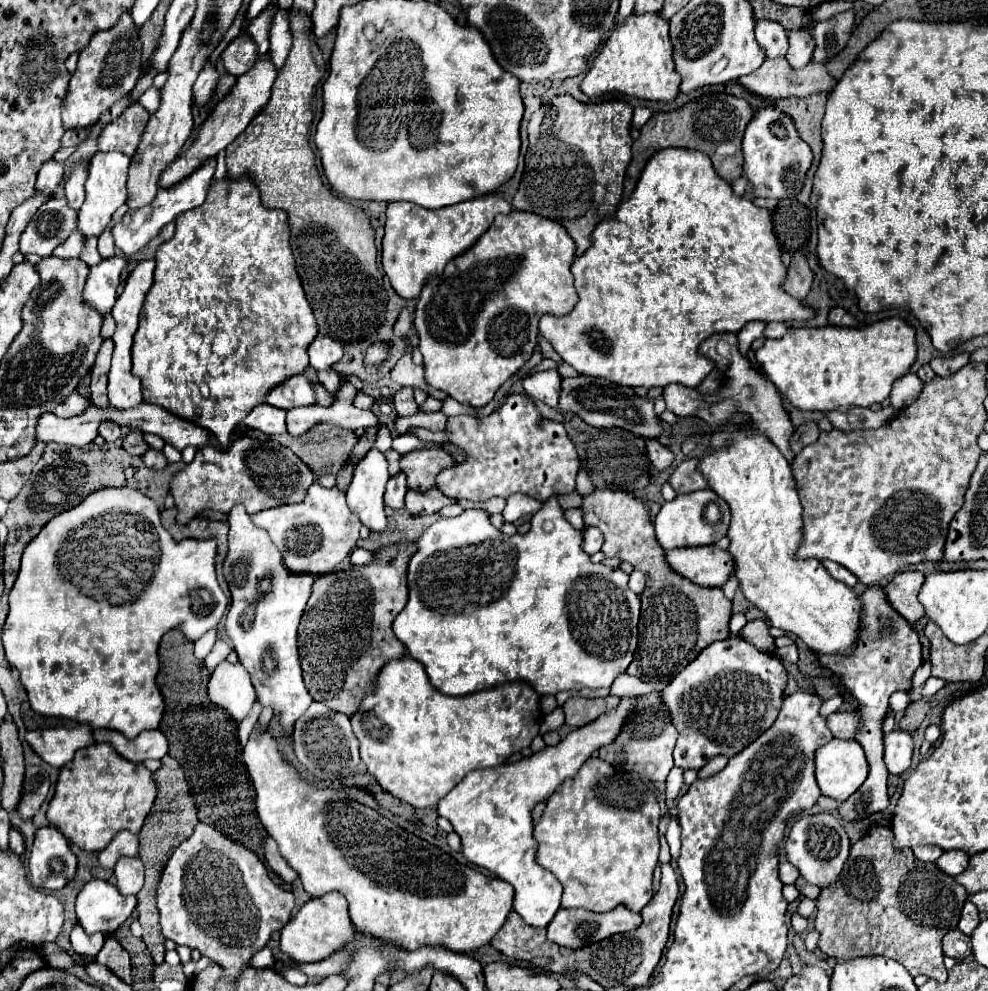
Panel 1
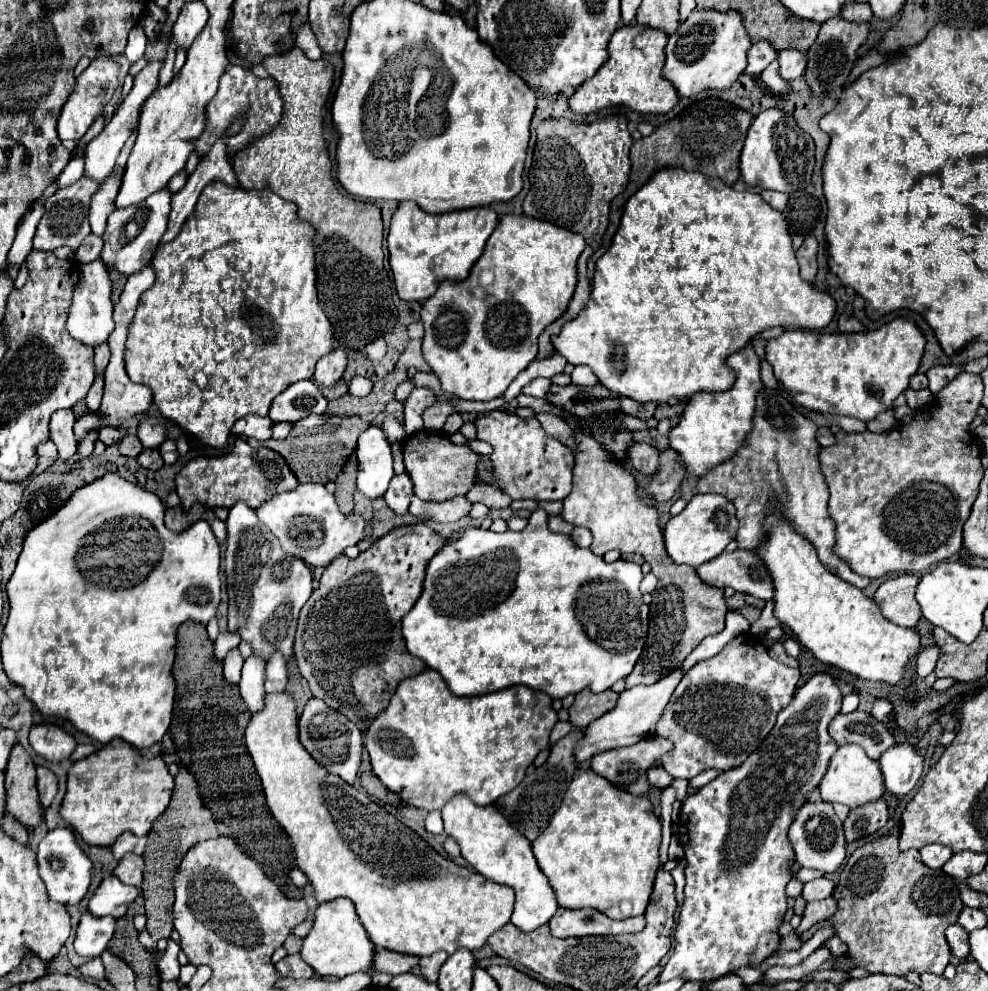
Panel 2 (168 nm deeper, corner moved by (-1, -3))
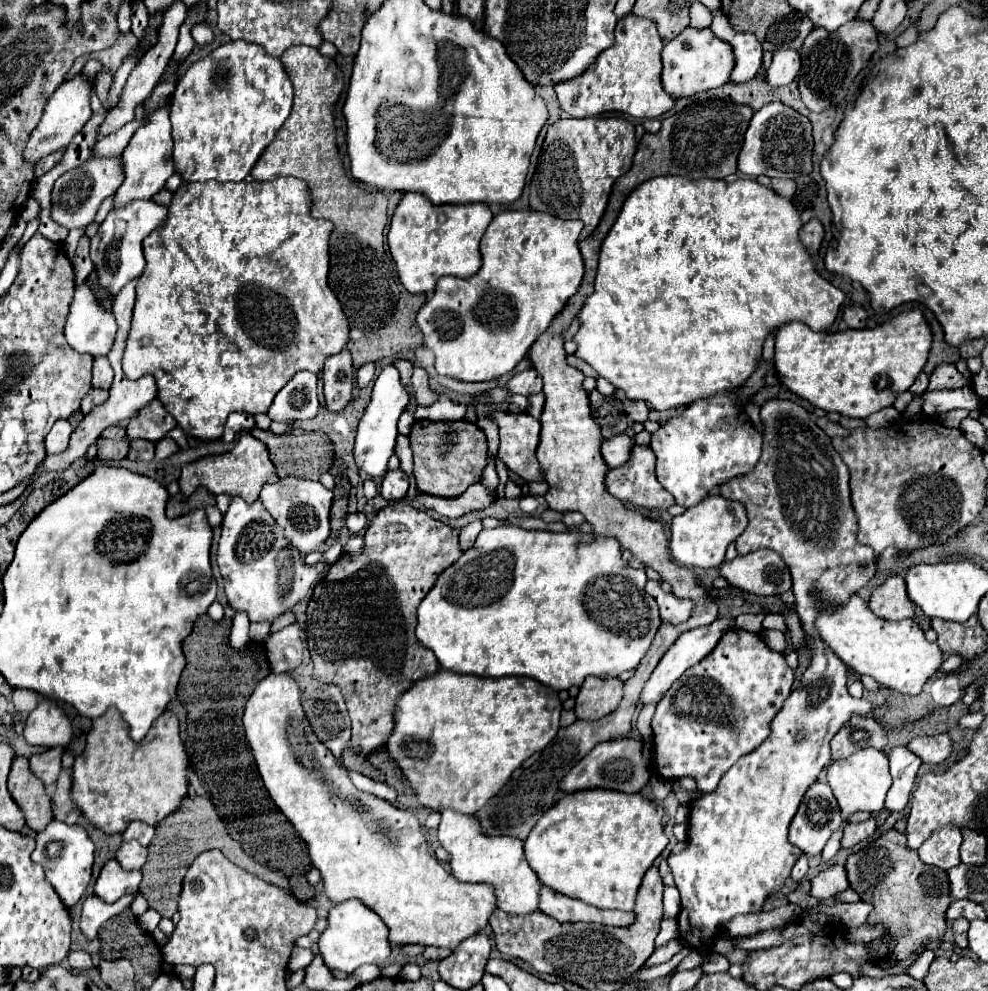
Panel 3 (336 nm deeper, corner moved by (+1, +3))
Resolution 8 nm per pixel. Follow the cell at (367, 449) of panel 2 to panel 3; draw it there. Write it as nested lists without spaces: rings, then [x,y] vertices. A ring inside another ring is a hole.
[[[395,365],[385,367],[373,385],[371,403],[365,409],[355,437],[355,463],[361,473],[369,477],[383,477],[387,473],[387,461],[393,455],[395,437],[397,437],[397,419],[405,411],[405,405],[409,403],[409,391],[399,381],[399,371]]]

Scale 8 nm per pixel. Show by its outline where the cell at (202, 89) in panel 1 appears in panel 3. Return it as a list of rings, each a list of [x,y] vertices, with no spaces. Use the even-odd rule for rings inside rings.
[[[171,99],[165,107],[159,107],[157,111],[151,111],[145,123],[135,131],[129,145],[123,151],[123,169],[125,179],[121,187],[115,193],[115,207],[121,207],[133,199],[151,199],[155,193],[159,193],[165,187],[165,181],[175,173],[173,163],[173,139],[171,139],[171,127],[167,127],[167,115],[169,115]]]

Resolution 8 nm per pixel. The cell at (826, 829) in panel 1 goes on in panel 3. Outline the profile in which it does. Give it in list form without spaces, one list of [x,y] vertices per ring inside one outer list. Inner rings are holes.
[[[813,783],[789,827],[789,841],[805,855],[819,855],[843,817],[827,783]]]

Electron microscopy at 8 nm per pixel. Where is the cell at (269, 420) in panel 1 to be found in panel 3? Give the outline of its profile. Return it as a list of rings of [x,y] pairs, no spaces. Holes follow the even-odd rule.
[[[235,413],[235,415],[229,415],[227,423],[225,423],[225,431],[223,431],[223,441],[233,441],[235,435],[245,429],[253,429],[255,427],[255,419],[251,415],[243,415],[243,413]]]

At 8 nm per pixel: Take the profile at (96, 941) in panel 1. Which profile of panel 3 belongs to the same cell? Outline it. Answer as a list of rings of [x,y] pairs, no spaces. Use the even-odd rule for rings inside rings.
[[[95,895],[87,897],[87,899],[83,901],[81,923],[79,923],[81,933],[85,935],[85,939],[93,941],[93,939],[97,937],[97,933],[99,933],[99,927],[101,927],[105,921],[109,921],[111,917],[117,917],[131,901],[133,901],[131,895],[127,895],[127,897],[123,897],[123,899],[115,901],[115,903],[103,903],[103,901],[99,901]]]

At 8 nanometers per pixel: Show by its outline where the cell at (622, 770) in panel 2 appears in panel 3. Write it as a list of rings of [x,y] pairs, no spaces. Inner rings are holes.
[[[613,739],[613,741],[603,741],[599,743],[593,751],[589,751],[587,757],[583,757],[565,777],[563,777],[563,791],[573,793],[579,789],[589,789],[589,787],[603,787],[603,789],[617,789],[623,793],[639,793],[641,787],[649,781],[651,773],[645,769],[641,761],[641,739]]]

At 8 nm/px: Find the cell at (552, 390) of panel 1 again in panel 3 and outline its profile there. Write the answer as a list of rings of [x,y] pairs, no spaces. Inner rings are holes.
[[[529,369],[529,371],[523,371],[523,373],[517,373],[509,383],[507,383],[507,389],[511,393],[521,393],[521,395],[533,395],[533,393],[539,393],[543,389],[543,377],[535,371],[535,369]]]

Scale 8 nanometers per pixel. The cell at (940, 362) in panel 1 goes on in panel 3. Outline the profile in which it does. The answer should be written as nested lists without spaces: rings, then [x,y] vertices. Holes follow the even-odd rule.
[[[943,363],[943,365],[937,365],[935,371],[931,373],[927,391],[937,391],[937,389],[957,389],[957,387],[963,387],[963,385],[969,385],[969,381],[961,377],[961,373],[955,369],[955,365]]]

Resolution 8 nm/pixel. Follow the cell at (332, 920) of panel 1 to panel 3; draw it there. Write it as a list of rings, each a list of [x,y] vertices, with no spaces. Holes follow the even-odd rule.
[[[357,899],[337,903],[329,911],[327,927],[317,941],[317,949],[319,949],[319,955],[323,957],[323,963],[331,971],[341,971],[347,975],[351,975],[355,969],[359,969],[365,963],[381,965],[391,953],[385,923],[381,923],[381,919]]]

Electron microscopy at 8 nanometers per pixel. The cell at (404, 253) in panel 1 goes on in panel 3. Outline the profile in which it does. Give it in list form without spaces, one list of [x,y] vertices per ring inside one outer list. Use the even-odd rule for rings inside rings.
[[[405,193],[401,203],[397,205],[387,241],[389,251],[393,255],[393,261],[397,265],[397,275],[403,287],[409,293],[431,293],[435,289],[435,283],[443,275],[451,277],[471,277],[481,267],[481,253],[479,253],[479,241],[485,233],[485,227],[491,223],[493,213],[485,203],[471,203],[471,205],[433,205],[427,201],[427,197],[421,197],[419,193]]]

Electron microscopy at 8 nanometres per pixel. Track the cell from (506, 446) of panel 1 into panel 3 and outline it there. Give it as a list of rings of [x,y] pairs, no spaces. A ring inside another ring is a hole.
[[[493,409],[489,415],[499,427],[499,451],[497,457],[509,471],[517,473],[525,483],[543,481],[543,469],[535,457],[539,445],[541,425],[529,413],[511,413]]]

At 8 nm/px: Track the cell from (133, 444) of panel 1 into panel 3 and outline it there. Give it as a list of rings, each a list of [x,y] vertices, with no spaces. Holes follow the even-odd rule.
[[[129,437],[119,439],[119,441],[99,439],[97,445],[99,445],[99,451],[97,451],[99,459],[117,459],[117,461],[121,461],[129,453]]]

